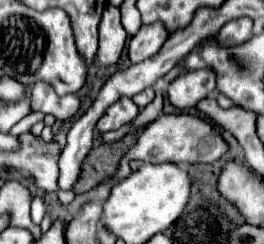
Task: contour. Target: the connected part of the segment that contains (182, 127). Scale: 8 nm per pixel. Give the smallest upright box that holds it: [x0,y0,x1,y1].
[111,115,228,181]

